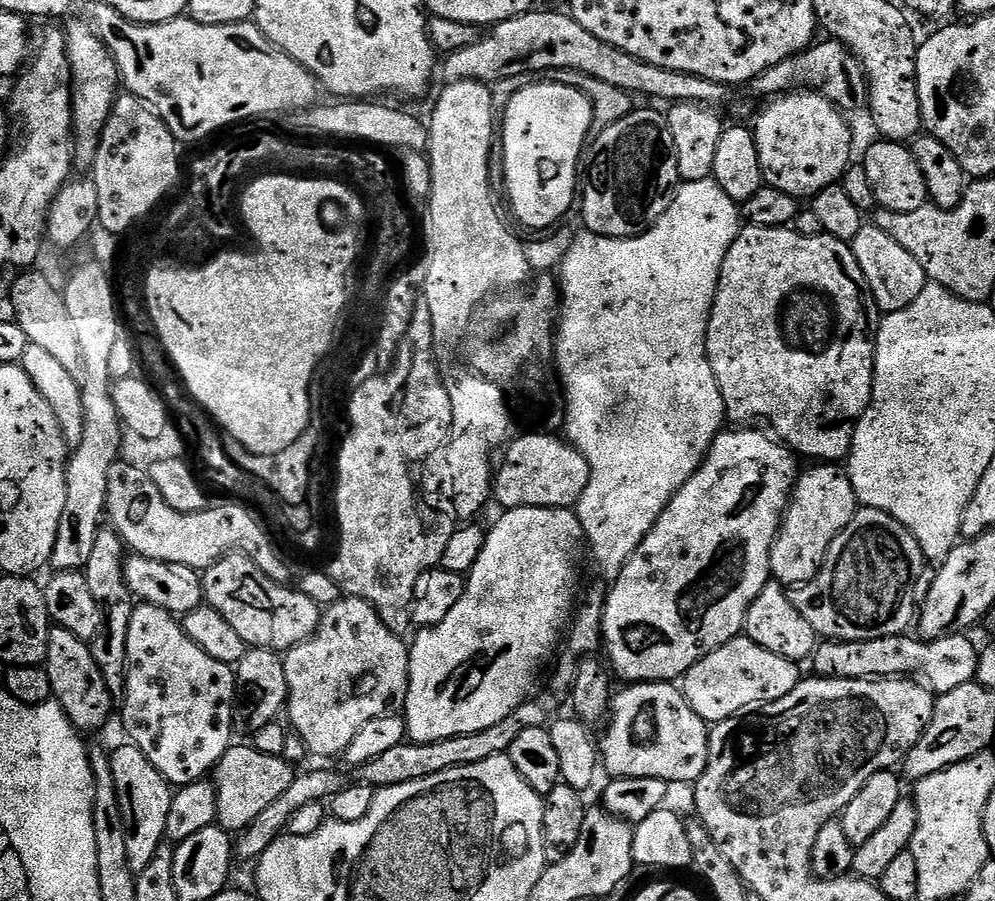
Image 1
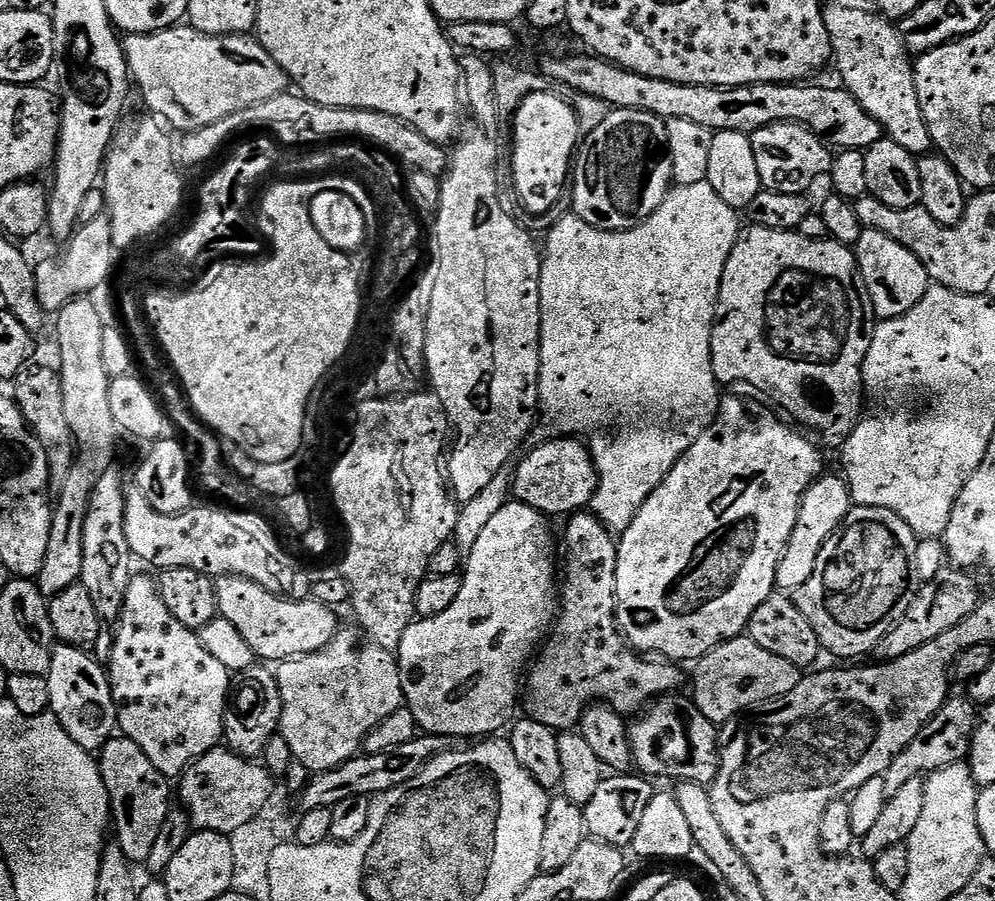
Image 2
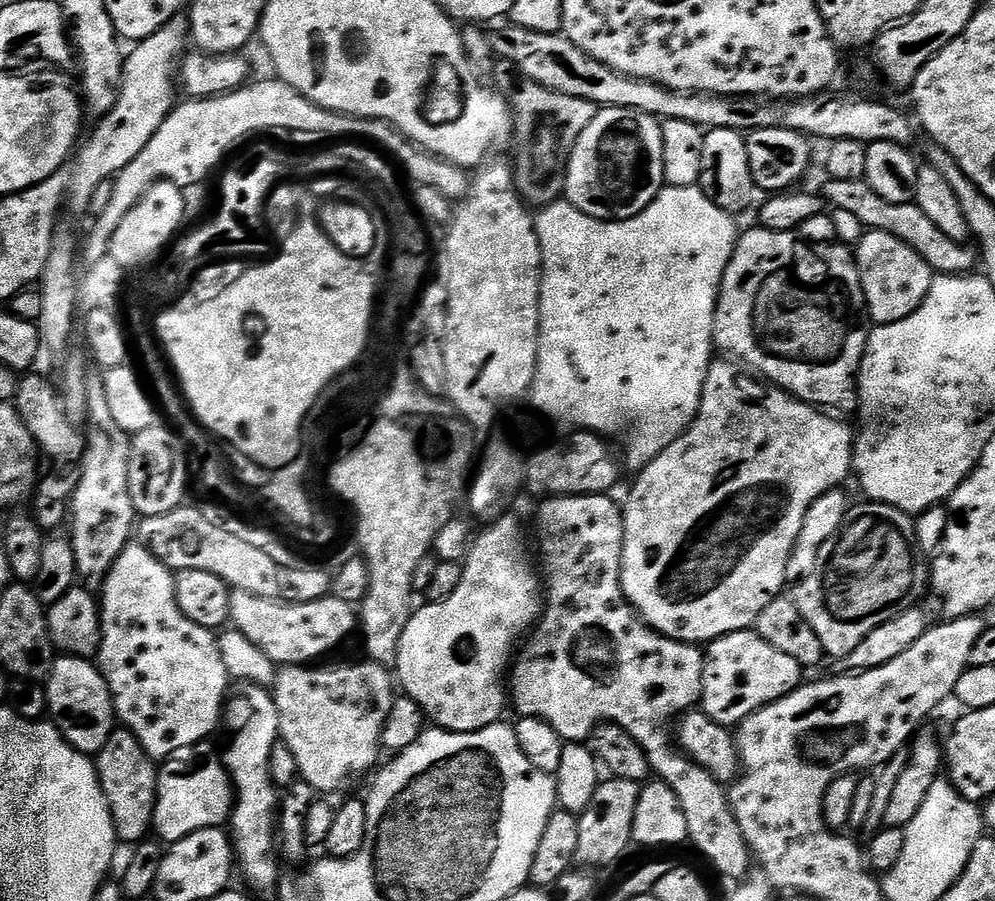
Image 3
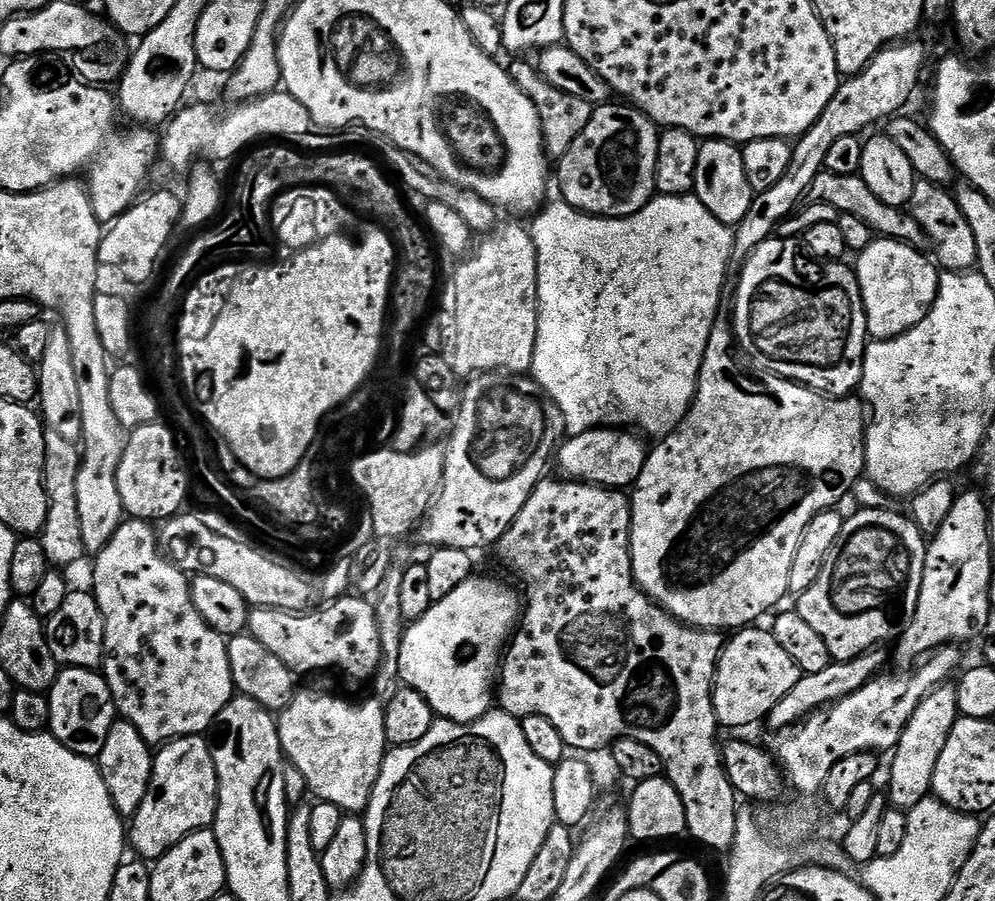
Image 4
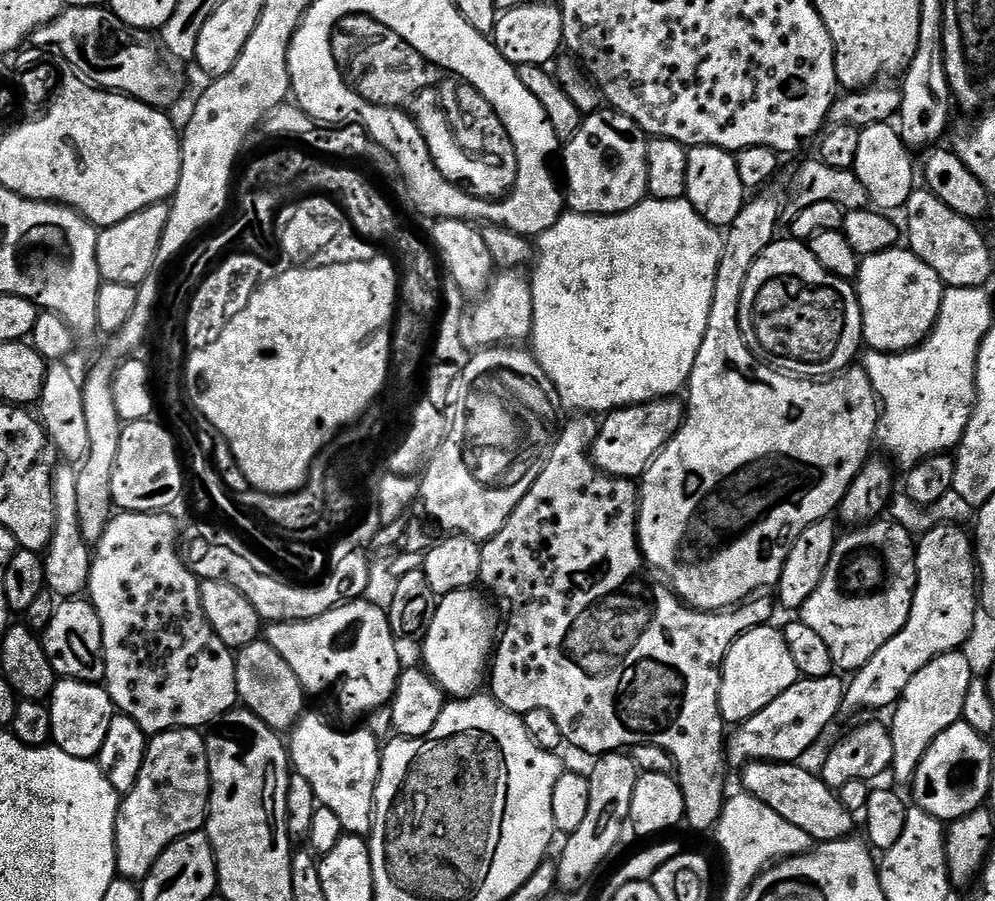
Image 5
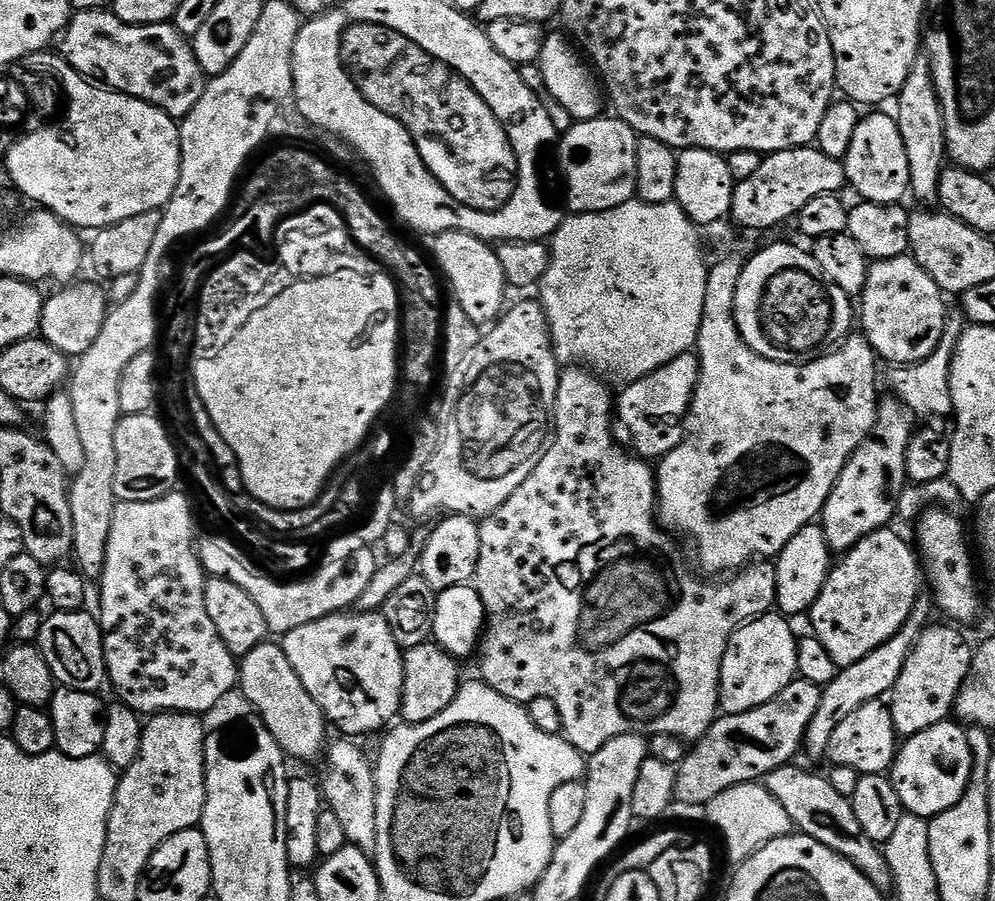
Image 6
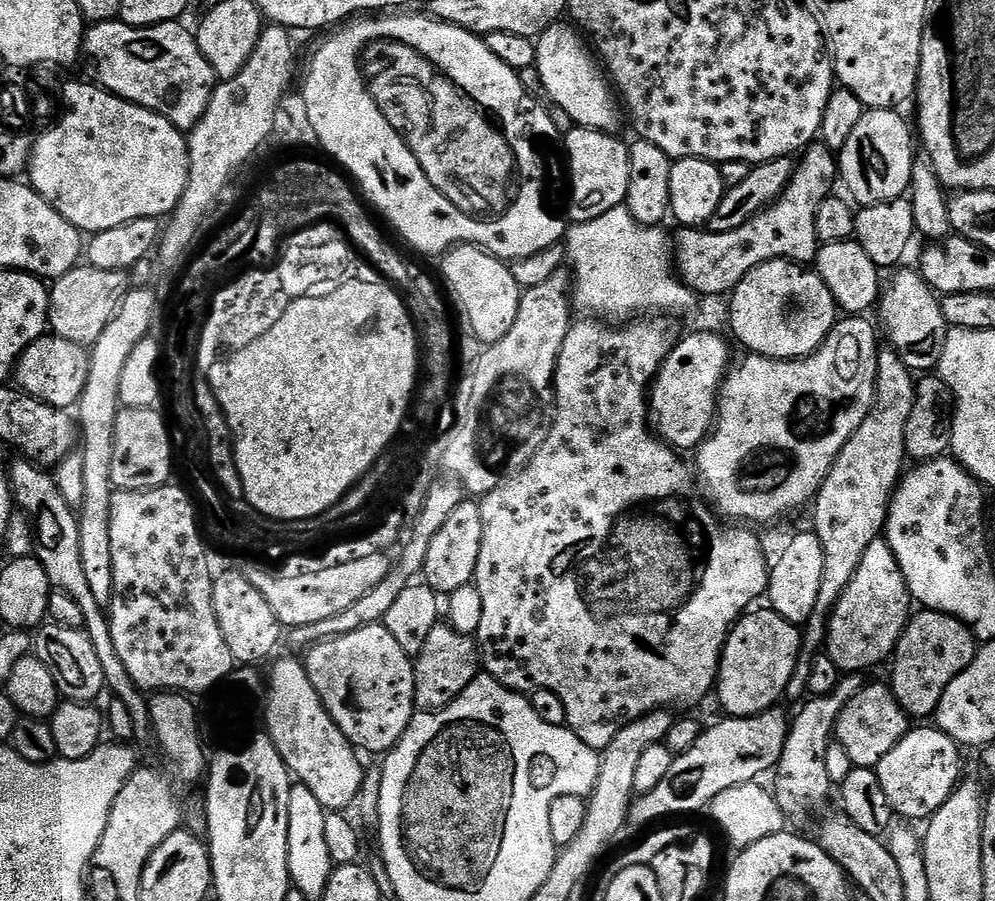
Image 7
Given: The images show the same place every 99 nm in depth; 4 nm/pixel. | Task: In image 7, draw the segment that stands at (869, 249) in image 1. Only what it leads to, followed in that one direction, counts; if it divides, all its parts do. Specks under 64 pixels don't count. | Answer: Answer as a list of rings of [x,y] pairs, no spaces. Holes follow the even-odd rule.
[[[901,267],[887,277],[878,301],[879,323],[888,335],[891,347],[913,373],[928,374],[939,369],[942,346],[946,346],[949,324],[943,316],[941,297],[928,285],[919,271]],[[901,271],[901,272],[900,272]],[[884,323],[884,328],[883,324]]]

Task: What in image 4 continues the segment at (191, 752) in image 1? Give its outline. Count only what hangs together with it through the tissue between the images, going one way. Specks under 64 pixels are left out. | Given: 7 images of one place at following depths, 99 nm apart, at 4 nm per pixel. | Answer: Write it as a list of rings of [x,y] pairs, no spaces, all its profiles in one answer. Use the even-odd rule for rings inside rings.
[[[135,518],[125,519],[123,524],[118,526],[118,530],[114,534],[114,538],[110,538],[110,542],[98,553],[95,553],[94,560],[96,560],[96,569],[92,572],[92,585],[90,585],[91,591],[96,597],[98,606],[102,610],[102,618],[104,619],[104,663],[102,665],[102,675],[104,681],[110,686],[110,694],[112,695],[112,701],[116,704],[116,711],[119,713],[123,719],[128,720],[133,726],[138,730],[138,734],[142,734],[142,738],[146,741],[149,746],[163,746],[168,743],[169,740],[177,740],[183,736],[199,736],[201,734],[207,733],[207,728],[211,729],[213,725],[216,724],[216,719],[218,714],[224,709],[224,707],[232,701],[234,695],[234,685],[232,683],[232,671],[230,670],[230,654],[228,653],[228,640],[225,637],[218,635],[210,626],[206,626],[206,622],[202,618],[202,614],[198,614],[198,610],[194,606],[192,601],[192,590],[190,587],[190,580],[185,573],[181,572],[167,556],[164,555],[160,550],[160,545],[158,543],[158,532],[155,527],[149,521],[137,520]]]

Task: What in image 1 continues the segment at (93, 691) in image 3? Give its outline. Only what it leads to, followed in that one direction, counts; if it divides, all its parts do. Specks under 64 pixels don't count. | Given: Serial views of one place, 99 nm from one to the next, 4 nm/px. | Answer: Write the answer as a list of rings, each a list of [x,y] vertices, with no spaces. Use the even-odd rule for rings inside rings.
[[[53,627],[48,633],[48,659],[46,661],[52,695],[57,704],[62,706],[62,710],[70,718],[70,722],[81,733],[96,732],[112,716],[112,703],[114,697],[112,692],[106,686],[102,678],[102,670],[98,670],[98,662],[94,662],[94,654],[89,641],[78,638],[70,634],[70,630],[65,628]]]

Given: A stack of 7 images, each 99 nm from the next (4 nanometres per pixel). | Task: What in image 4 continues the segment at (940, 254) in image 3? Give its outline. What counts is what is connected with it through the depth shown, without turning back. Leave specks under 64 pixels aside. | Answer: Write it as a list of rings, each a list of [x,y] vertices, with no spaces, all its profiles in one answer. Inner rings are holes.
[[[822,170],[814,178],[814,182],[808,190],[807,199],[814,204],[834,206],[834,210],[840,216],[859,218],[862,222],[866,222],[866,226],[870,226],[870,230],[877,237],[897,240],[912,248],[923,249],[925,247],[924,232],[912,215],[904,208],[886,206],[886,202],[882,202],[882,198],[878,198],[878,194],[874,194],[874,190],[870,190],[870,186],[866,186],[866,182],[858,174],[847,176]]]

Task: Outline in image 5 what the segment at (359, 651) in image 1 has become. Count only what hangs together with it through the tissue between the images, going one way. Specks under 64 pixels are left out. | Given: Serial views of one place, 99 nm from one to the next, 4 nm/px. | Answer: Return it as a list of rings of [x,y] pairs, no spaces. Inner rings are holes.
[[[308,710],[290,730],[286,747],[295,775],[310,782],[317,805],[331,810],[342,822],[347,835],[367,837],[372,831],[372,812],[376,809],[382,755],[382,744],[376,741],[375,734],[364,728],[357,732],[339,732],[318,713]]]

